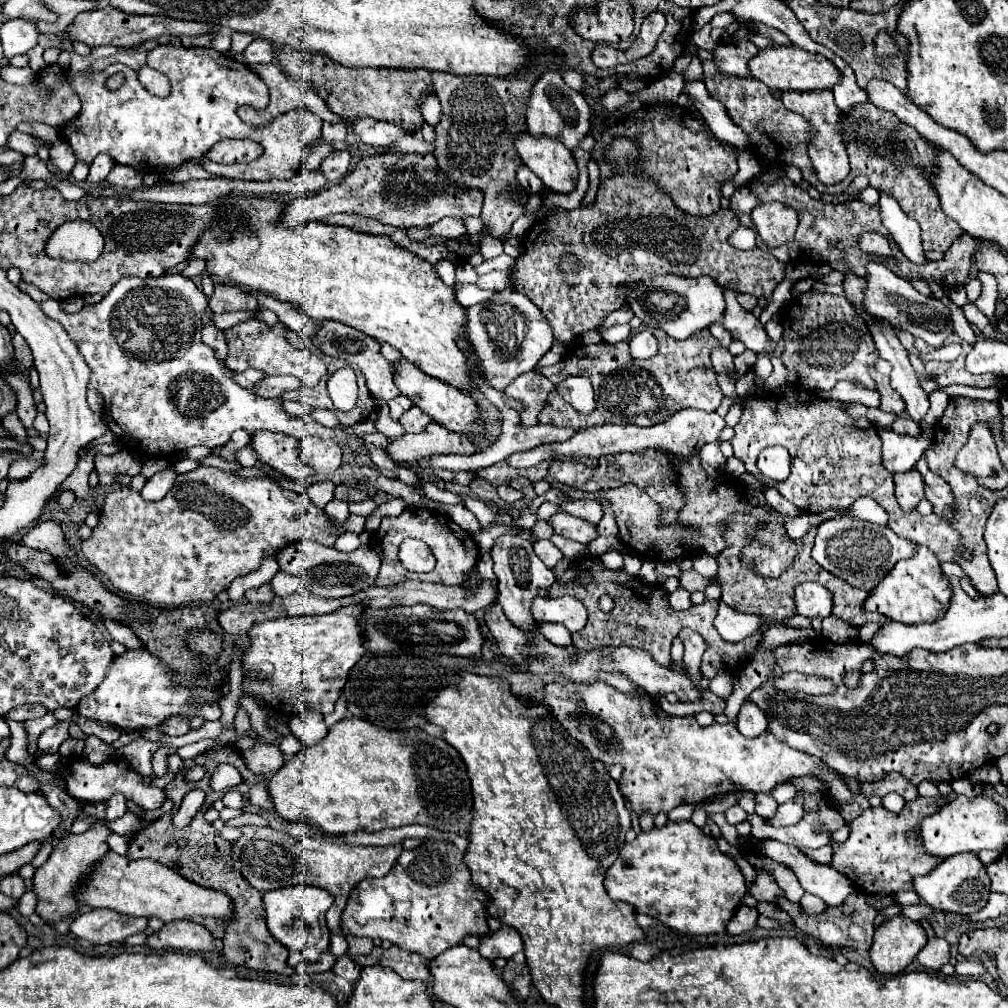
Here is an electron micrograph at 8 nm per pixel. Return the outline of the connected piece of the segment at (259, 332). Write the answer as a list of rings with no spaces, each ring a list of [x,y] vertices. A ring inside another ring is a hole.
[[[248,319],[244,323],[238,323],[224,331],[228,339],[228,359],[226,367],[234,371],[246,371],[246,369],[260,369],[266,375],[292,375],[302,379],[304,387],[316,387],[320,383],[320,377],[326,375],[326,363],[318,355],[308,355],[308,351],[300,351],[292,347],[286,339],[288,327],[282,323],[276,323],[274,327],[268,327],[260,319]]]

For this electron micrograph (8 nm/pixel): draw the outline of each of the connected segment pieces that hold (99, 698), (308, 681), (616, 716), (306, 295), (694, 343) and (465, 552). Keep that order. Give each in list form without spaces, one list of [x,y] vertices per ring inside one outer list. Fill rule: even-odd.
[[[134,649],[126,651],[124,655],[118,655],[114,663],[110,665],[110,671],[106,673],[106,679],[90,693],[82,703],[78,703],[78,713],[108,723],[112,727],[118,727],[122,731],[136,731],[144,727],[158,727],[166,717],[170,715],[200,715],[202,719],[220,719],[222,711],[218,707],[218,695],[214,691],[206,689],[186,689],[176,687],[170,681],[170,675],[164,671],[160,661],[150,655],[146,649]],[[190,699],[198,699],[200,705],[192,707]]]
[[[340,607],[338,611],[326,613],[326,615],[286,617],[286,619],[276,619],[276,621],[254,623],[248,631],[252,645],[242,659],[244,693],[262,697],[268,706],[279,715],[286,716],[289,713],[304,711],[304,709],[314,709],[322,715],[332,713],[334,705],[340,699],[340,693],[348,681],[350,669],[368,651],[364,647],[366,637],[362,635],[362,629],[358,623],[358,619],[362,617],[364,611],[366,611],[366,607]]]
[[[602,681],[582,687],[574,683],[566,687],[548,683],[544,701],[552,707],[554,717],[594,755],[594,759],[604,765],[620,763],[624,767],[620,791],[636,815],[650,813],[656,817],[660,811],[668,813],[682,803],[700,803],[720,793],[770,793],[778,783],[804,775],[814,775],[826,783],[828,795],[836,799],[832,807],[848,803],[852,797],[836,771],[808,753],[778,741],[770,733],[748,739],[734,723],[700,727],[692,715],[674,717],[666,713],[664,721],[664,713],[650,697],[636,701]]]
[[[230,195],[230,199],[222,199],[222,203],[216,203],[216,207],[238,207],[238,211],[246,211],[246,215],[250,215],[250,227],[256,231],[250,231],[250,235],[234,235],[230,243],[218,243],[218,231],[212,229],[198,239],[190,251],[190,259],[206,261],[206,271],[214,283],[238,285],[246,291],[270,295],[282,303],[298,305],[298,309],[306,311],[306,315],[310,315],[314,321],[336,319],[346,323],[378,341],[390,343],[402,353],[402,357],[410,359],[424,373],[464,391],[472,387],[466,357],[454,341],[454,337],[464,331],[466,309],[456,303],[454,287],[442,283],[432,263],[394,245],[390,237],[356,233],[354,229],[328,225],[324,221],[310,221],[298,229],[290,229],[286,223],[282,223],[282,211],[286,211],[286,203],[282,201],[242,199]]]
[[[652,329],[652,333],[658,339],[658,353],[650,359],[634,359],[628,351],[628,341],[602,341],[598,345],[572,347],[556,365],[536,367],[554,383],[560,383],[568,375],[586,375],[590,377],[596,393],[596,409],[590,415],[582,415],[560,397],[558,389],[552,389],[548,395],[548,405],[538,415],[538,423],[574,427],[576,431],[604,423],[630,423],[648,427],[664,423],[670,415],[686,407],[716,411],[724,395],[718,387],[716,373],[710,363],[710,349],[718,345],[710,331],[704,329],[686,341],[676,341],[660,329]]]
[[[408,507],[398,517],[384,517],[380,529],[372,535],[370,547],[374,551],[378,551],[380,561],[382,561],[382,567],[380,567],[380,573],[376,579],[378,587],[390,587],[390,585],[398,585],[402,581],[428,581],[428,583],[442,583],[442,585],[460,585],[462,581],[466,581],[470,577],[470,573],[478,561],[478,545],[472,539],[472,535],[468,531],[464,531],[462,527],[458,527],[450,517],[436,515],[436,511],[432,511],[432,509]],[[408,537],[416,537],[432,549],[432,553],[436,557],[434,571],[410,573],[400,565],[400,561],[396,557],[396,545],[400,545]]]

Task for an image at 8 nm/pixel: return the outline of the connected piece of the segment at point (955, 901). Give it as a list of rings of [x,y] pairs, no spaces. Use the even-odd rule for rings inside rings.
[[[954,855],[950,859],[944,859],[938,863],[928,875],[914,879],[914,891],[920,895],[924,903],[928,903],[934,909],[960,913],[960,915],[972,915],[978,913],[982,907],[986,907],[990,897],[990,877],[986,873],[986,865],[978,859],[978,855]]]

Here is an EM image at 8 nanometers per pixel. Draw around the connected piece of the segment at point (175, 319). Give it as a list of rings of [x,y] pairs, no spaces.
[[[178,273],[162,275],[156,279],[138,279],[124,277],[118,281],[112,291],[96,305],[86,305],[80,313],[64,313],[56,299],[50,299],[46,293],[38,291],[38,287],[30,287],[28,283],[18,285],[26,295],[30,295],[42,311],[58,321],[66,333],[74,339],[80,353],[84,355],[92,375],[88,387],[98,389],[104,397],[104,417],[112,433],[124,441],[132,443],[134,449],[144,451],[148,457],[168,457],[180,453],[194,445],[204,447],[220,447],[230,441],[230,435],[236,429],[246,429],[250,435],[254,431],[274,431],[296,437],[298,441],[306,435],[318,435],[320,439],[336,439],[342,449],[352,453],[354,457],[368,455],[370,449],[364,441],[348,435],[346,429],[340,427],[324,427],[312,415],[294,417],[286,413],[278,399],[262,399],[248,389],[242,389],[232,381],[232,371],[224,369],[224,365],[216,359],[214,349],[202,343],[202,311],[208,305],[206,295],[194,285],[192,279],[186,279]]]

